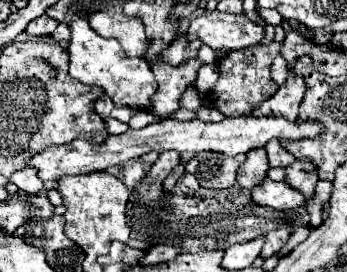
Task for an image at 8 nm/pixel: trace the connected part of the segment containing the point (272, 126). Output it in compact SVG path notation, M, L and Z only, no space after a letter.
M226 117L220 123L206 123L200 119L194 121L176 121L176 119L164 119L160 123L152 123L144 129L128 129L122 135L110 135L104 145L92 145L88 141L72 141L58 147L48 147L42 153L34 155L28 166L36 167L40 177L44 181L52 181L64 175L88 175L94 171L106 171L108 167L122 165L134 157L140 157L144 153L156 151L168 151L176 149L180 153L200 153L200 151L220 151L230 157L236 157L240 153L248 153L256 147L264 147L264 143L272 139L284 139L284 141L298 141L298 139L312 139L324 133L324 125L318 121L304 121L304 123L290 123L280 117Z

